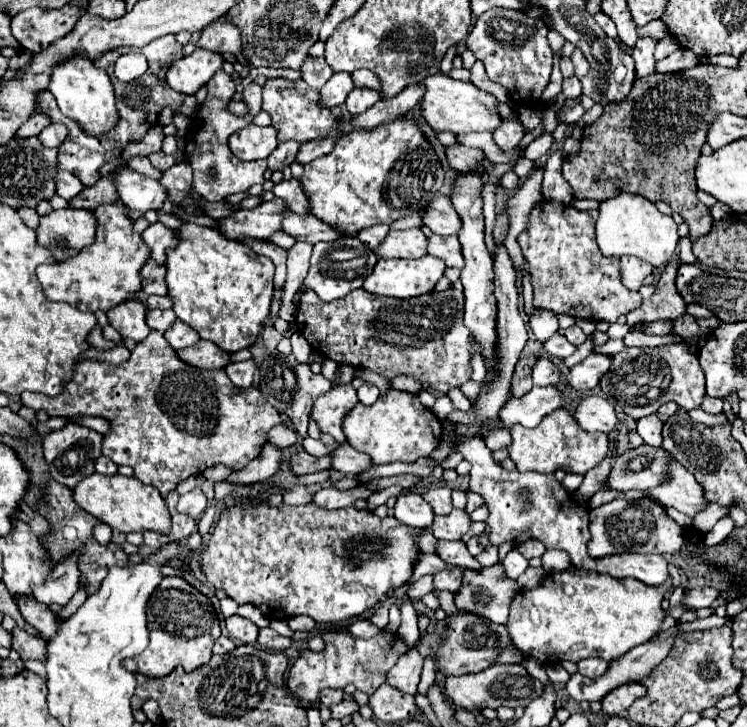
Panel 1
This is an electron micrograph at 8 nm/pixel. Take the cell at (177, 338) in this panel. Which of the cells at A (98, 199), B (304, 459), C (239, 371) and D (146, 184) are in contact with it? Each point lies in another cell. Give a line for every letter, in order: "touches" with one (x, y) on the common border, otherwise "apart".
A: apart
B: apart
C: apart
D: apart

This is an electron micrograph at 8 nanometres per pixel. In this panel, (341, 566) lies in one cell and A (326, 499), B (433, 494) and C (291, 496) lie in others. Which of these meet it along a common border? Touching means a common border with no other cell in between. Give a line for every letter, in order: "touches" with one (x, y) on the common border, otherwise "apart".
A: touches (332, 509)
B: apart
C: touches (295, 505)

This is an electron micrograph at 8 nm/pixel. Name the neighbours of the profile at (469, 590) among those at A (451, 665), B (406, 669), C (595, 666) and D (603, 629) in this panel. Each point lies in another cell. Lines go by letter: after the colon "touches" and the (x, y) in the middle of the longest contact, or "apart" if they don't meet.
A: touches (484, 618)
B: apart
C: apart
D: touches (510, 605)

